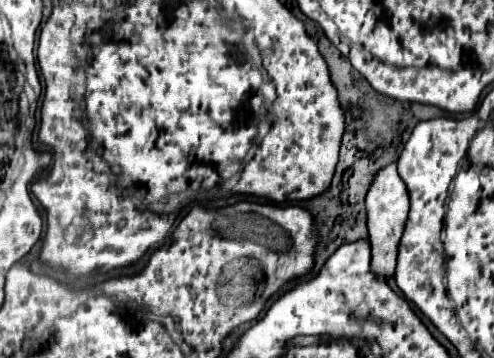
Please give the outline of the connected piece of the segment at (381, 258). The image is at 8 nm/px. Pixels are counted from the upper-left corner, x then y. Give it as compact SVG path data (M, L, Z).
M396 162L384 166L376 172L372 186L366 194L366 212L368 212L368 234L372 244L372 274L376 278L392 278L396 272L396 260L398 260L398 246L400 238L404 234L406 218L410 210L410 196L406 190L406 184L402 182Z

